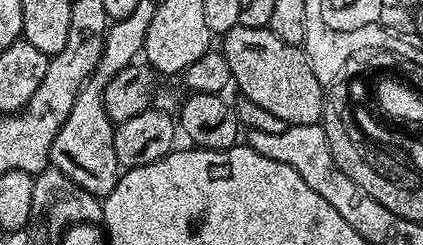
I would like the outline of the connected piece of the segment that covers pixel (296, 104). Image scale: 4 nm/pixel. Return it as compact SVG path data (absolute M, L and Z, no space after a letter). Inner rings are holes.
M242 24L223 34L222 41L224 58L230 63L235 88L240 88L243 100L258 103L270 115L278 115L285 126L321 124L326 89L314 79L314 71L301 46L282 43L267 27L255 29Z

